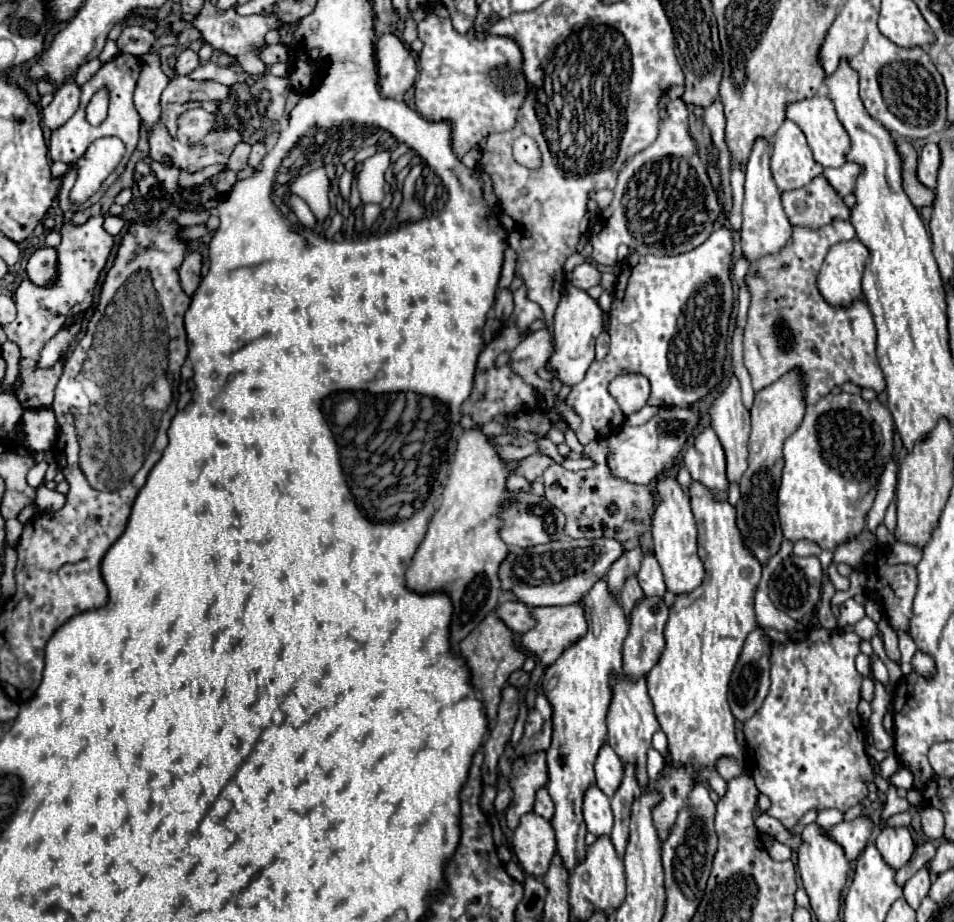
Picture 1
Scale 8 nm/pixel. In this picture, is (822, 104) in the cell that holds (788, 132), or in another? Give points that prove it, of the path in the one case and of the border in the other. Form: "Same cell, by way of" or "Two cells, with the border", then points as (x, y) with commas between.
Two cells, with the border (786, 119), (793, 120), (800, 127), (800, 130), (804, 132), (814, 160), (824, 168)

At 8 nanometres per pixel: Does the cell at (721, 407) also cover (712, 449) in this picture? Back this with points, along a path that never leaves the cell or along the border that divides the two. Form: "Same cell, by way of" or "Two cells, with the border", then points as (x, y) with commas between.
Two cells, with the border (711, 425), (714, 427), (724, 447), (727, 462), (726, 474), (729, 482)

